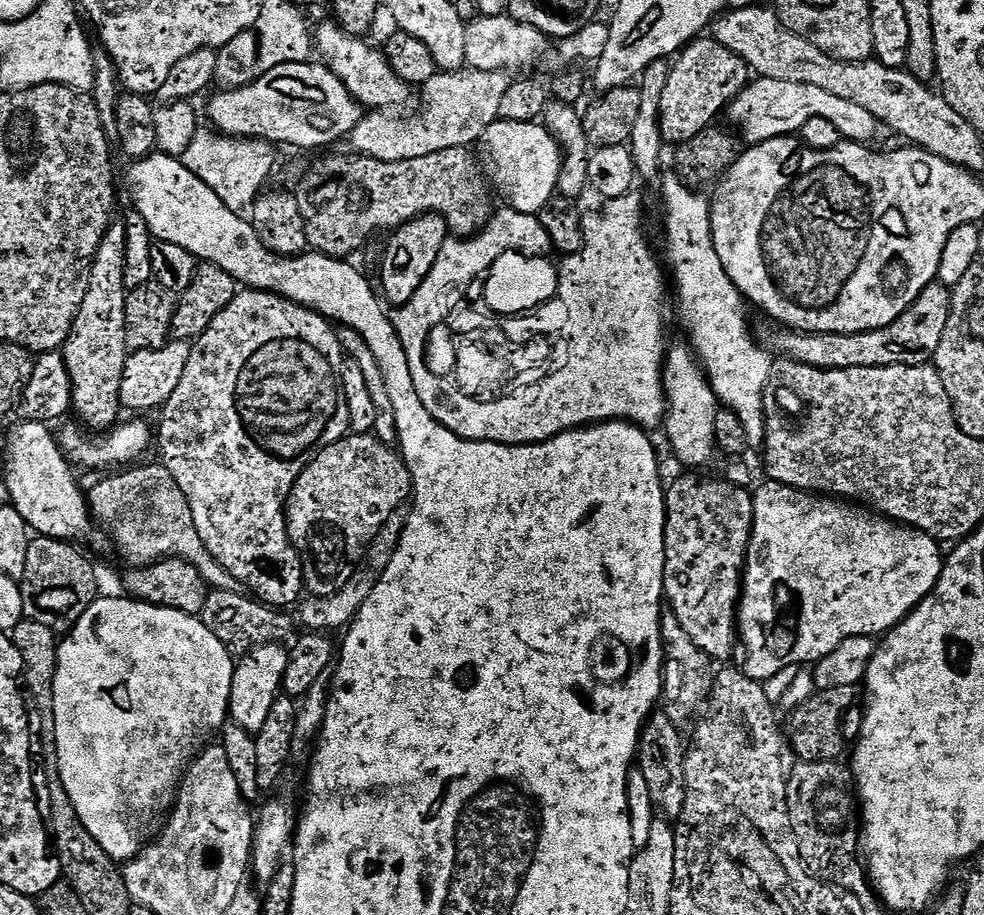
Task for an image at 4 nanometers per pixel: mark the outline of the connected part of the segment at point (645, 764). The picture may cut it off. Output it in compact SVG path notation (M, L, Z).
M657 710L648 717L640 732L640 747L638 749L638 770L646 778L650 786L650 798L657 809L660 808L665 817L679 818L683 814L683 807L688 797L688 783L686 782L686 736L682 733L681 725L672 719L667 711Z

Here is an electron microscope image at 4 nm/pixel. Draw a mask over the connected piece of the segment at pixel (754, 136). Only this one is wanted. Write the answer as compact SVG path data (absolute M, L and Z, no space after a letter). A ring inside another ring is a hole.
M774 78L753 79L728 105L727 116L729 122L733 124L731 127L738 133L739 139L748 146L761 144L779 136L796 136L802 130L802 126L810 122L810 118L827 118L828 121L834 122L834 126L838 126L841 137L853 144L876 146L879 145L876 144L879 140L889 139L890 136L888 127L878 118L874 118L874 114L870 114L870 110L864 109L863 106L858 106L855 102L846 102L846 98L837 98L835 94L829 94L818 86L806 86L802 82L778 82Z

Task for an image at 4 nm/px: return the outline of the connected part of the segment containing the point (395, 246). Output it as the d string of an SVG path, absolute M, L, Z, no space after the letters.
M435 214L420 216L417 220L412 220L401 228L395 229L391 236L392 241L389 242L388 249L384 252L384 261L380 264L381 285L379 284L379 287L382 289L383 299L389 305L408 306L415 301L412 299L415 298L416 291L422 286L425 287L434 262L442 259L440 251L444 243L450 239L448 223L444 221L443 216Z

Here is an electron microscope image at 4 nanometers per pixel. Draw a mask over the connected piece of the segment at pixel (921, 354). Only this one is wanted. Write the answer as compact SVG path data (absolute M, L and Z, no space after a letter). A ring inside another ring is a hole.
M933 282L889 328L854 334L830 334L797 332L780 326L775 329L777 332L772 336L771 347L777 353L780 351L781 357L815 368L881 368L891 364L918 366L935 361L951 313L952 294L949 285Z

